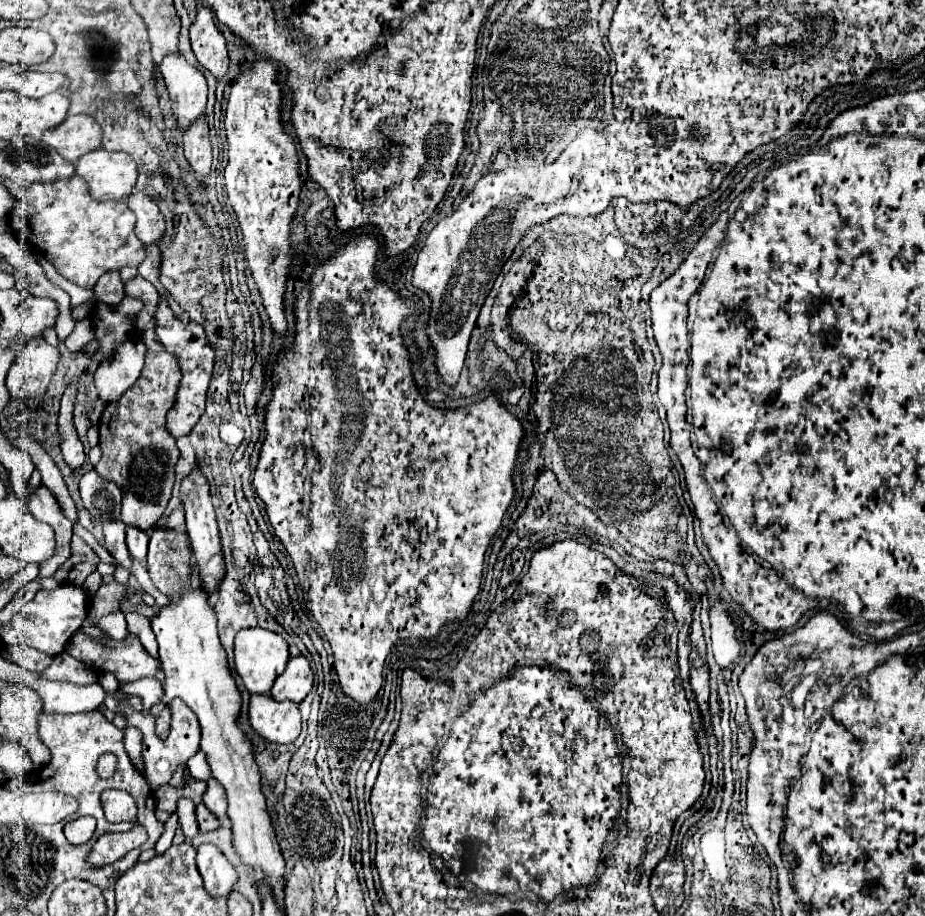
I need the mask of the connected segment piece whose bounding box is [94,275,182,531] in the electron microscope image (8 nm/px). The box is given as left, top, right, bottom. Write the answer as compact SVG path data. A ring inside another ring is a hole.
M138 275L126 281L124 289L126 289L126 295L132 295L144 301L144 309L138 315L136 327L140 329L140 335L144 337L144 343L148 345L148 353L146 353L146 365L138 381L120 397L120 401L108 403L104 407L104 413L98 425L102 459L98 461L94 469L104 479L116 483L124 491L122 521L130 527L150 531L156 525L156 521L162 517L176 481L174 465L180 457L180 451L176 447L176 439L166 429L166 413L172 409L176 401L176 391L178 391L182 373L174 353L166 351L164 345L160 345L154 339L156 333L152 329L150 315L152 315L152 309L156 309L156 301L160 299L154 285Z

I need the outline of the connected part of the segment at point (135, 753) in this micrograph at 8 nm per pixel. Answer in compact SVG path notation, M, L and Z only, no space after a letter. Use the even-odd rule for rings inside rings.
M126 727L124 729L124 745L126 745L126 751L130 755L130 761L134 763L134 767L146 777L144 773L144 761L142 761L142 733L134 727Z

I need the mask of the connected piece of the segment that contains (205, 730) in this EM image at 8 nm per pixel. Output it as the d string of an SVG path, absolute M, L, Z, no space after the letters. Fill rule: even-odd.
M194 579L190 593L156 611L152 617L152 629L156 633L166 681L162 685L164 695L160 703L150 709L150 713L157 717L168 705L168 699L182 699L196 713L202 729L200 749L206 753L206 763L212 777L226 789L228 795L228 817L232 821L234 849L240 853L246 865L260 865L268 885L272 885L278 897L284 897L284 857L266 811L266 799L260 791L260 771L254 763L252 743L238 727L242 703L240 691L230 675L226 653L218 639L214 609L198 579Z

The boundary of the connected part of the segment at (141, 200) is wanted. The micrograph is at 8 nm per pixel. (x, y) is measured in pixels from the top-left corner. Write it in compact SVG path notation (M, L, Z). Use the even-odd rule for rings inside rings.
M134 191L128 199L128 207L136 213L136 237L144 245L154 245L164 237L166 223L158 205L144 193Z

